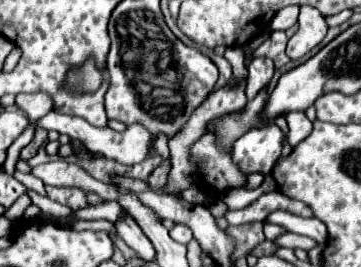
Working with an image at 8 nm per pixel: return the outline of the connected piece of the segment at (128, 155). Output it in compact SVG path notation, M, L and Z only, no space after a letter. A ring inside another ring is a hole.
M51 110L45 118L41 118L39 122L45 130L57 130L59 134L67 134L71 140L77 140L81 142L87 150L91 152L99 152L103 154L105 158L109 160L115 160L119 164L125 164L125 166L133 166L133 164L139 164L145 154L147 154L147 140L151 136L147 136L147 132L143 132L143 128L139 128L139 124L133 124L131 128L123 130L123 132L113 132L109 128L95 128L91 126L87 120L83 118L77 118L77 116L67 116L67 114L59 114L55 110Z

